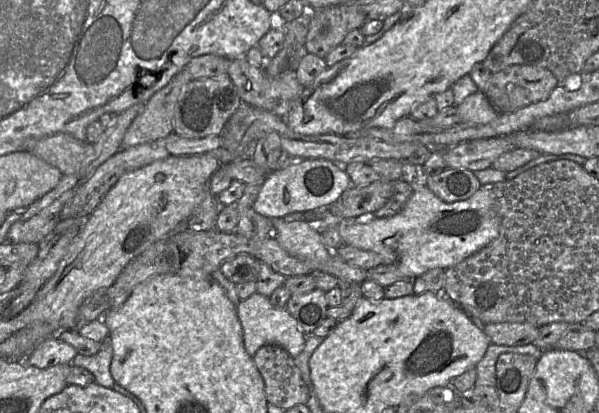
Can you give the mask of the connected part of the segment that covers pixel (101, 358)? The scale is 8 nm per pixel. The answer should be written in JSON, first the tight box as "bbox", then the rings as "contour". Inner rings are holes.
{"bbox":[72,340,115,389],"contour":[[[109,340],[101,342],[100,350],[92,356],[77,354],[72,361],[72,365],[82,367],[93,374],[95,383],[113,389],[115,380],[110,372],[110,365],[113,356],[112,345]]]}

